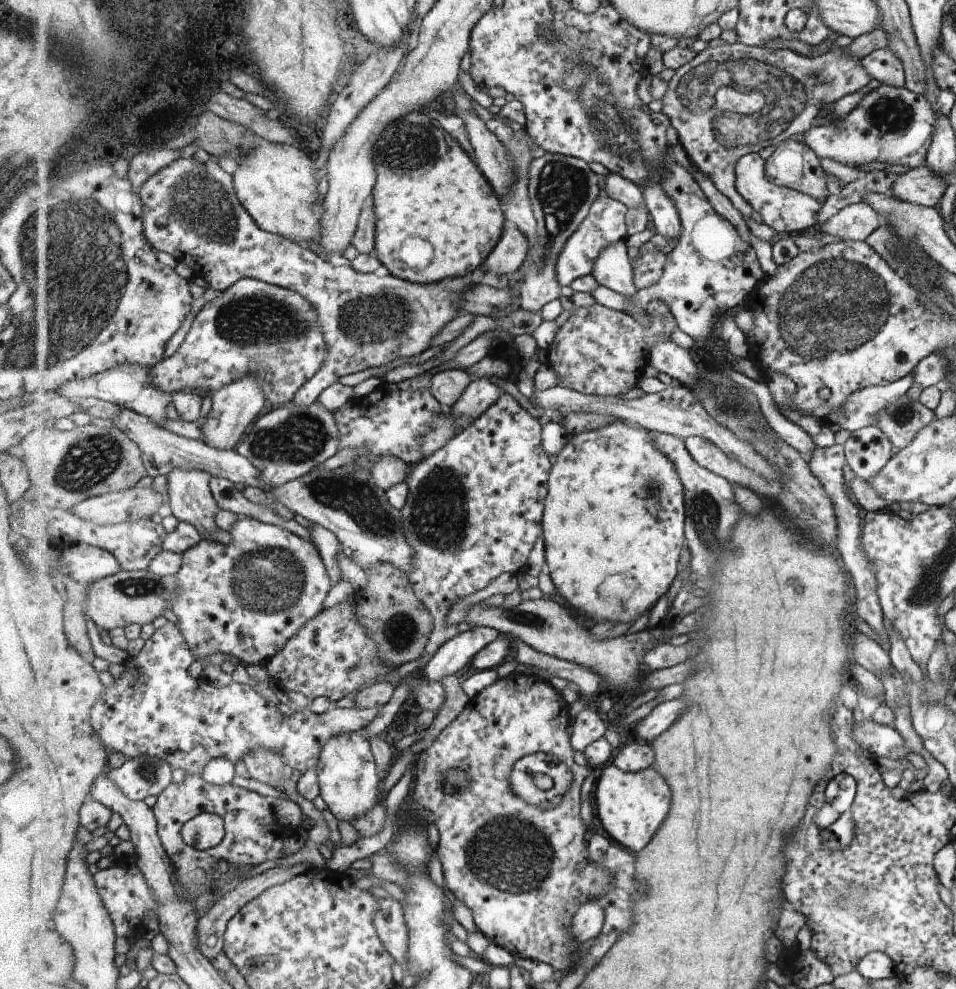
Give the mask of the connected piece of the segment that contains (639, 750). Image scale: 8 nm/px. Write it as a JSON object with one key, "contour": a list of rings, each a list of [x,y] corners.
{"contour":[[[638,740],[620,747],[612,762],[625,772],[638,773],[654,766],[655,751],[650,743]]]}

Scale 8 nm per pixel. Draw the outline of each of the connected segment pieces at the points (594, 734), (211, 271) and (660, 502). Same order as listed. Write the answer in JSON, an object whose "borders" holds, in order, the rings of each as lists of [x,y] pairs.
{"borders":[[[[594,709],[581,711],[571,722],[571,742],[574,750],[584,752],[584,750],[607,734],[609,727],[602,719],[602,715]]],[[[179,158],[173,161],[167,168],[158,172],[155,176],[152,176],[142,188],[139,193],[143,201],[144,206],[144,233],[148,238],[148,241],[156,248],[157,251],[165,251],[166,253],[172,254],[178,262],[183,262],[188,264],[193,270],[194,275],[203,278],[209,286],[218,292],[227,290],[230,286],[233,286],[241,278],[253,277],[268,283],[273,283],[274,285],[279,285],[288,289],[296,290],[305,298],[309,299],[309,302],[318,310],[320,314],[320,321],[322,322],[322,327],[324,328],[324,335],[326,338],[326,343],[328,344],[328,351],[330,352],[330,357],[323,368],[317,372],[316,376],[310,378],[296,394],[293,403],[299,406],[311,406],[316,402],[316,398],[320,397],[320,394],[324,390],[337,383],[337,380],[341,380],[343,376],[347,374],[353,374],[353,372],[361,372],[361,370],[367,370],[372,366],[383,366],[383,364],[389,364],[393,362],[395,358],[401,358],[401,356],[418,356],[424,350],[430,348],[433,337],[450,321],[455,318],[458,314],[458,302],[460,298],[464,295],[467,289],[470,289],[473,285],[468,279],[461,280],[463,277],[457,278],[446,278],[445,280],[438,283],[431,283],[428,285],[421,283],[412,283],[411,281],[406,281],[405,279],[400,279],[399,277],[394,277],[392,274],[386,277],[376,276],[374,273],[360,273],[357,269],[353,267],[335,267],[330,264],[329,261],[323,260],[321,256],[317,256],[315,252],[306,250],[305,245],[293,242],[280,234],[275,234],[261,228],[257,221],[249,214],[249,211],[243,206],[243,203],[239,200],[236,191],[236,184],[234,183],[233,171],[231,167],[225,162],[219,162],[217,164],[213,163],[199,163],[197,158]]],[[[627,422],[607,425],[606,427],[584,432],[583,434],[572,435],[567,446],[558,454],[553,461],[552,471],[548,480],[548,497],[546,498],[546,511],[544,512],[544,544],[545,562],[549,566],[551,578],[555,591],[575,609],[582,618],[587,616],[593,622],[604,623],[625,623],[632,624],[639,620],[643,614],[651,612],[652,608],[667,595],[671,584],[677,578],[679,568],[679,556],[683,552],[686,542],[686,490],[680,474],[677,472],[676,464],[660,451],[650,431],[644,427],[635,428]]]]}

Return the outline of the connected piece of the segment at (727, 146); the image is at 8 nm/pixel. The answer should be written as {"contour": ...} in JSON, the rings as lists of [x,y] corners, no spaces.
{"contour":[[[741,42],[734,44],[725,43],[722,46],[706,48],[699,53],[693,61],[688,62],[685,66],[682,66],[676,71],[672,79],[668,82],[668,89],[666,90],[665,96],[662,98],[661,112],[665,113],[672,122],[672,126],[678,133],[679,143],[685,150],[692,165],[697,166],[699,170],[703,171],[706,175],[709,175],[716,184],[716,187],[727,196],[727,198],[732,200],[732,203],[744,214],[745,217],[750,217],[756,210],[751,206],[751,203],[744,198],[744,196],[741,196],[741,193],[736,187],[736,168],[740,162],[740,158],[747,156],[749,153],[761,152],[765,146],[773,145],[777,147],[782,142],[788,141],[789,138],[797,136],[797,134],[805,135],[813,128],[811,122],[819,116],[819,112],[821,112],[827,104],[837,102],[837,100],[841,100],[843,96],[861,90],[861,88],[865,88],[865,86],[871,82],[872,78],[862,66],[862,60],[851,58],[851,56],[845,54],[842,49],[843,48],[841,47],[832,47],[829,52],[821,56],[807,58],[787,49],[770,50],[765,47],[750,47]]]}

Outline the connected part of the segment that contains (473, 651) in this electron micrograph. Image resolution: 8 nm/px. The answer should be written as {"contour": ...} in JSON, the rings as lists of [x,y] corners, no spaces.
{"contour":[[[475,627],[448,640],[425,666],[428,681],[442,682],[449,675],[471,666],[473,657],[502,634],[491,627]]]}

